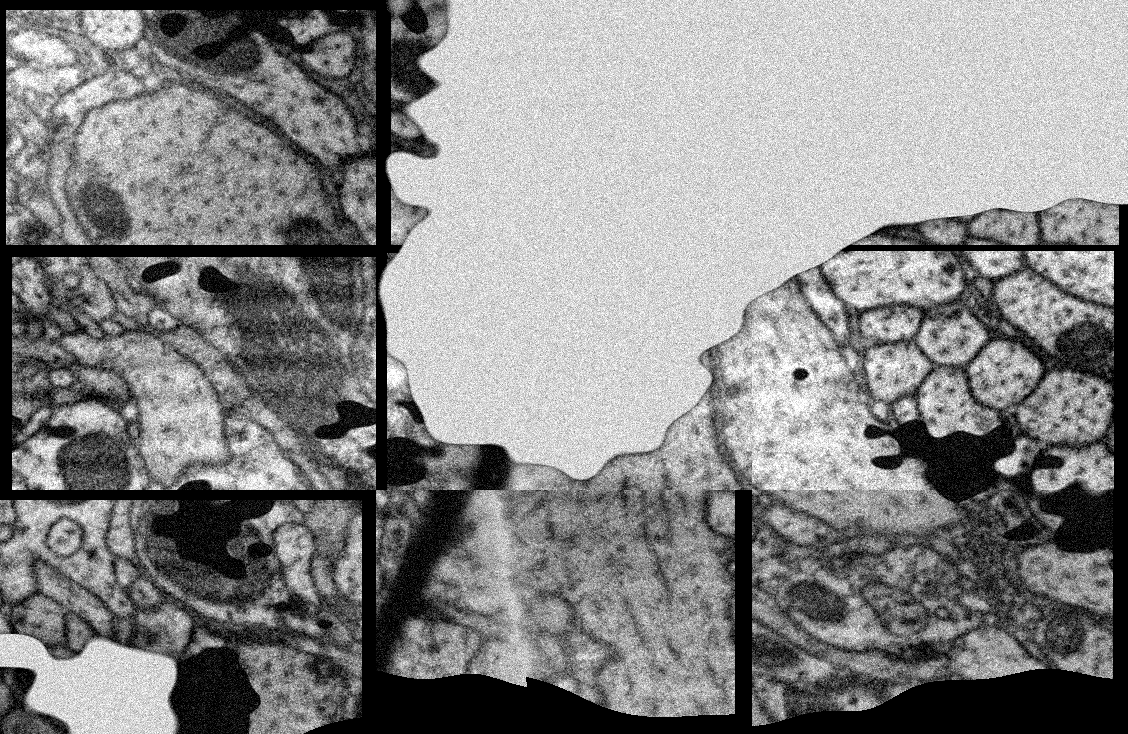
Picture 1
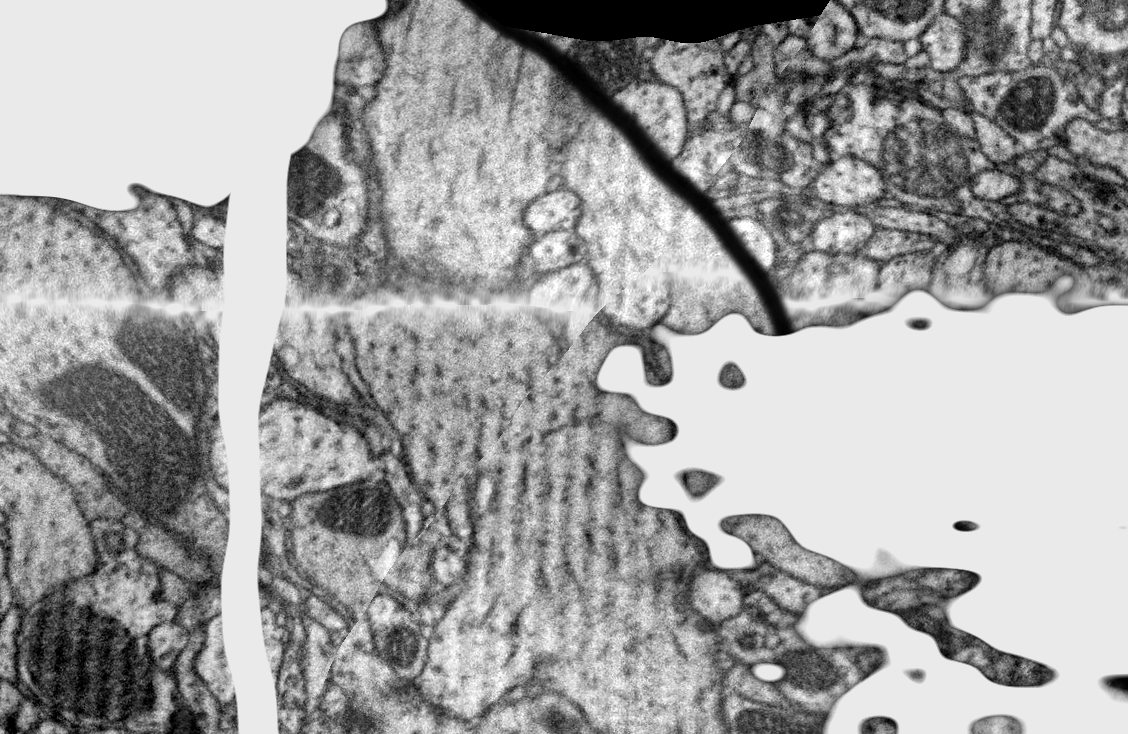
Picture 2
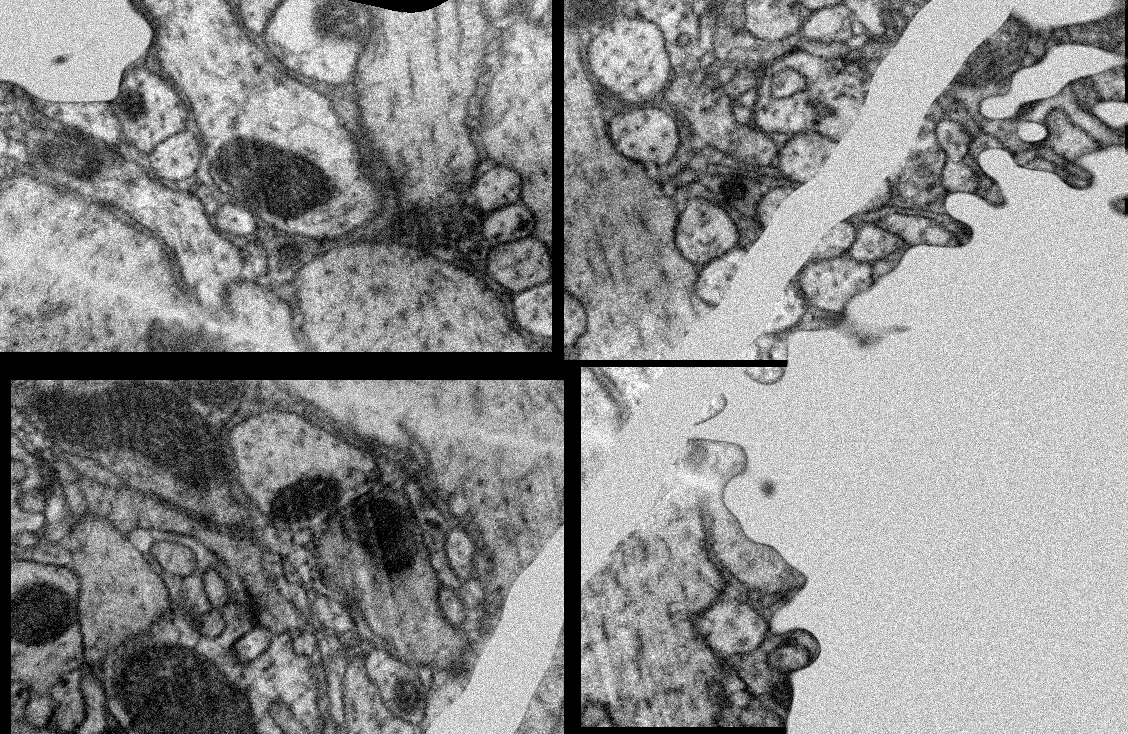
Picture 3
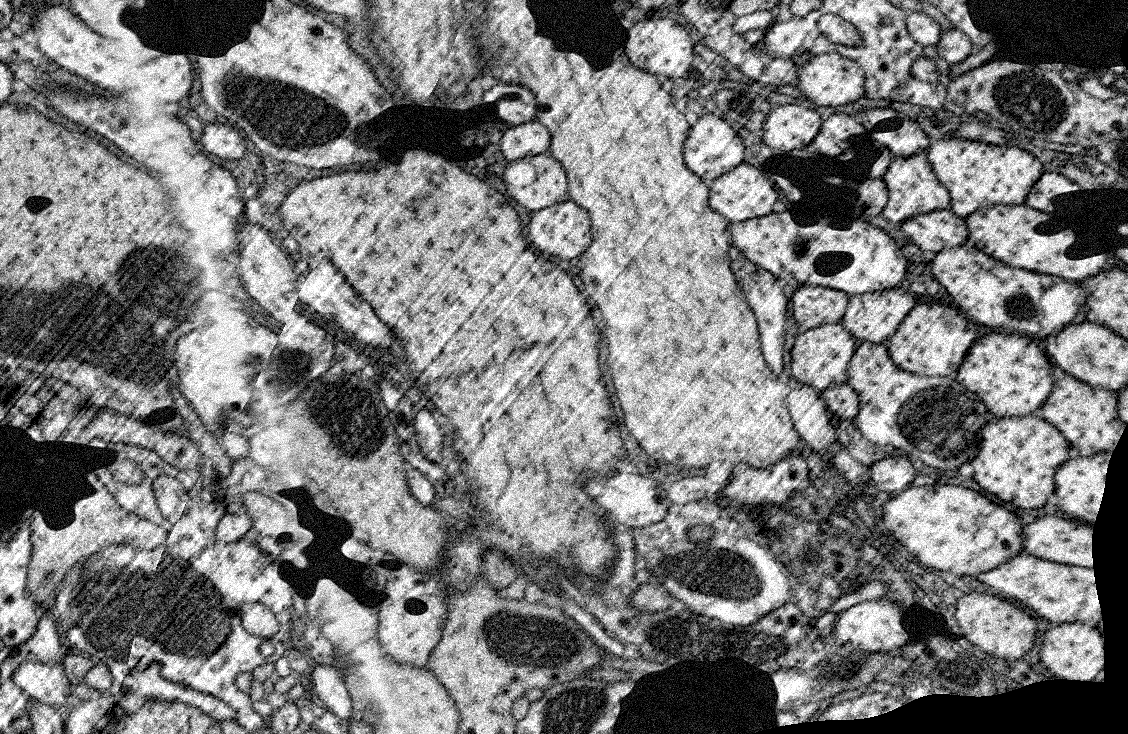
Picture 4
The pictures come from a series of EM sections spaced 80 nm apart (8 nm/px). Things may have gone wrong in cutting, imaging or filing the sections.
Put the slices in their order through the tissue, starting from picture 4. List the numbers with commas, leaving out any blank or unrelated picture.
4, 3, 2, 1

